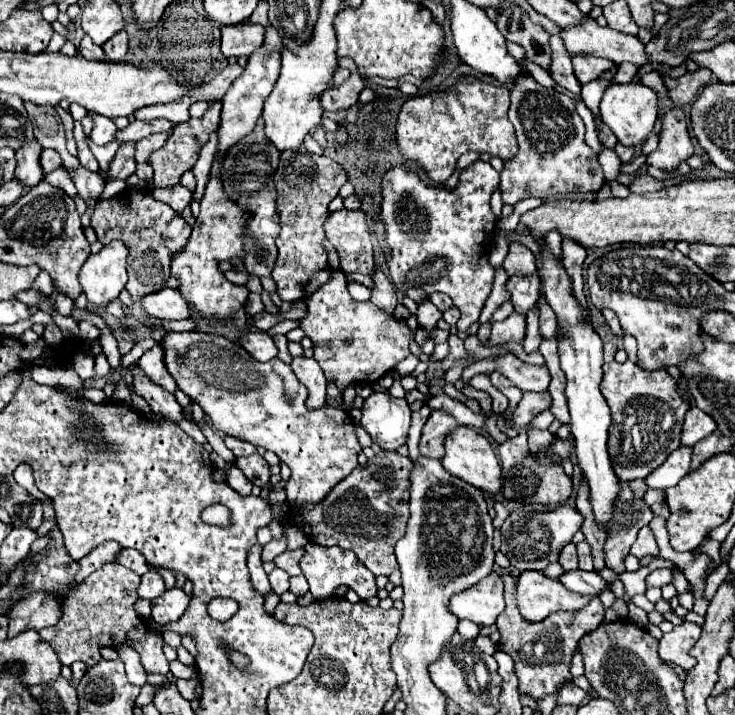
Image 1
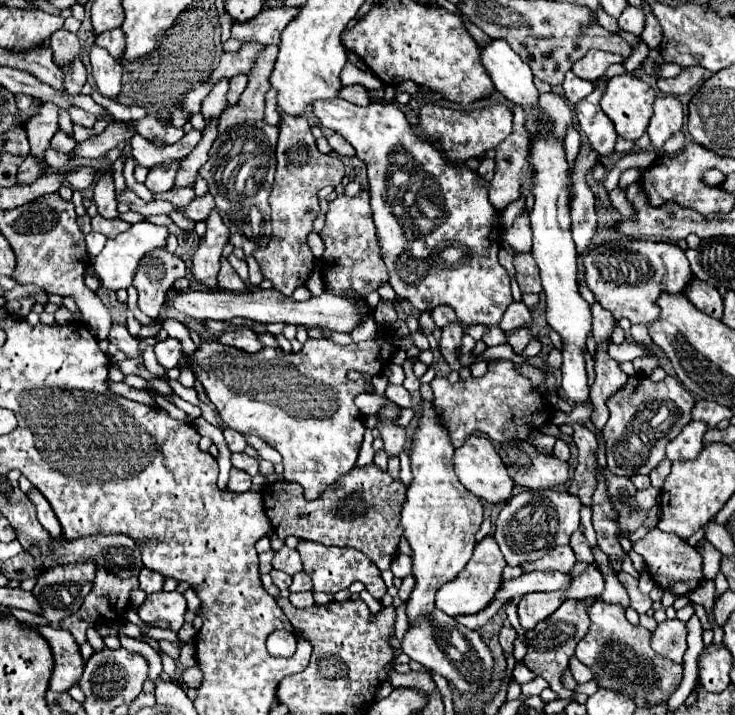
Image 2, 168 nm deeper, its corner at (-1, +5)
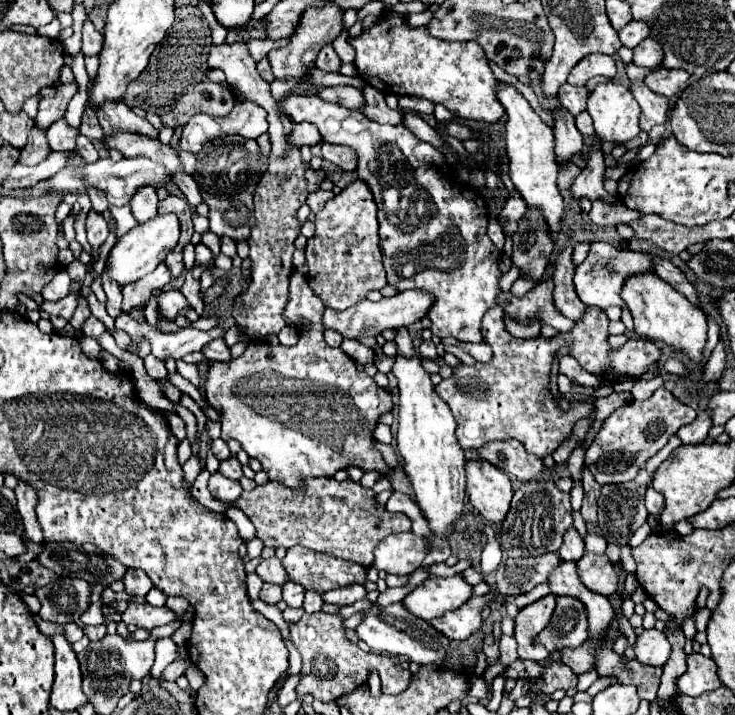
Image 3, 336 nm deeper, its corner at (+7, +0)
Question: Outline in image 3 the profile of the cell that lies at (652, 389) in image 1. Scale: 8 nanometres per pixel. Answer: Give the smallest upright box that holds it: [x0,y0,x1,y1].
[586,386,696,484]

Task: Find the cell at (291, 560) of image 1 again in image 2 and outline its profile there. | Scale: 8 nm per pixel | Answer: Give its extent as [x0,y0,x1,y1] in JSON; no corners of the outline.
[272,545,302,575]

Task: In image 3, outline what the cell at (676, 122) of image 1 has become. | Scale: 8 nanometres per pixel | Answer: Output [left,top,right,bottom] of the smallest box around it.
[632,82,668,132]

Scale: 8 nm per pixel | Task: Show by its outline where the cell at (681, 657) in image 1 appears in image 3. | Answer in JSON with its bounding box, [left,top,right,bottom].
[634,628,672,666]

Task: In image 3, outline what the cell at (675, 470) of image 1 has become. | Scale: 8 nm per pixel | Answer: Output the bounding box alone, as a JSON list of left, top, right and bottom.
[676,412,712,444]

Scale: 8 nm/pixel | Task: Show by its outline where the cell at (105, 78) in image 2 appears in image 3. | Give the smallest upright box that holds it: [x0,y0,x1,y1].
[96,100,158,136]

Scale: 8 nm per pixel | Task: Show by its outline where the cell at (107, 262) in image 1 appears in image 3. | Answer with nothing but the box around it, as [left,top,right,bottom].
[104,214,180,286]

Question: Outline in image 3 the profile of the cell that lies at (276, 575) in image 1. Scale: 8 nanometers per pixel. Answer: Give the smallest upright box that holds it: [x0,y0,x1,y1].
[260,584,282,604]

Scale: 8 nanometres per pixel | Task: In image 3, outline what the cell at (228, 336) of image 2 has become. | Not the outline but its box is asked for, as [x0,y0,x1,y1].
[202,338,232,362]

